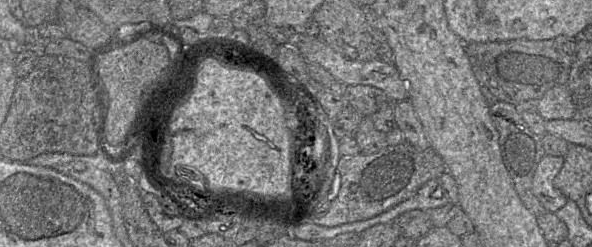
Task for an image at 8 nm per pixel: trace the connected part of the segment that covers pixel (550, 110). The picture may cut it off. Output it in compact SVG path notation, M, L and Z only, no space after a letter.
M559 85L547 90L538 100L537 112L545 121L555 119L572 119L576 115L576 107L566 85Z

